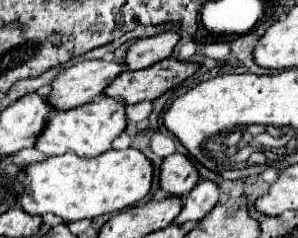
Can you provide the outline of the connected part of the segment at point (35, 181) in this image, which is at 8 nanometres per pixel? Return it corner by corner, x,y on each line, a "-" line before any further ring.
107,150
95,158
79,158
73,152
63,156
51,156
43,162
27,166
25,194
19,204
29,214
55,214
63,222
75,222
83,218
97,218
101,214
119,212
139,200
143,200
153,182
153,162
139,150

